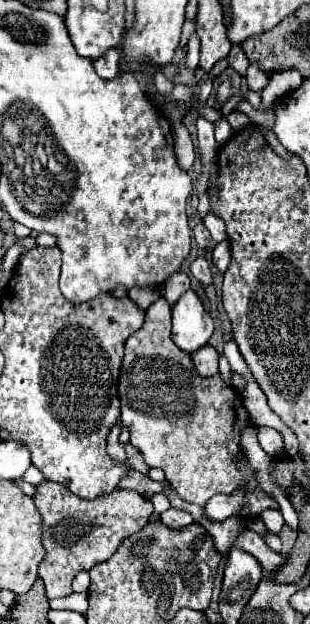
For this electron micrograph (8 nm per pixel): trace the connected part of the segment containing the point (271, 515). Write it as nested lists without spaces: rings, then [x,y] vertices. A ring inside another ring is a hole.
[[[264,509],[262,511],[262,521],[264,521],[264,525],[266,525],[266,529],[270,533],[278,533],[282,529],[282,525],[284,525],[280,509]]]

